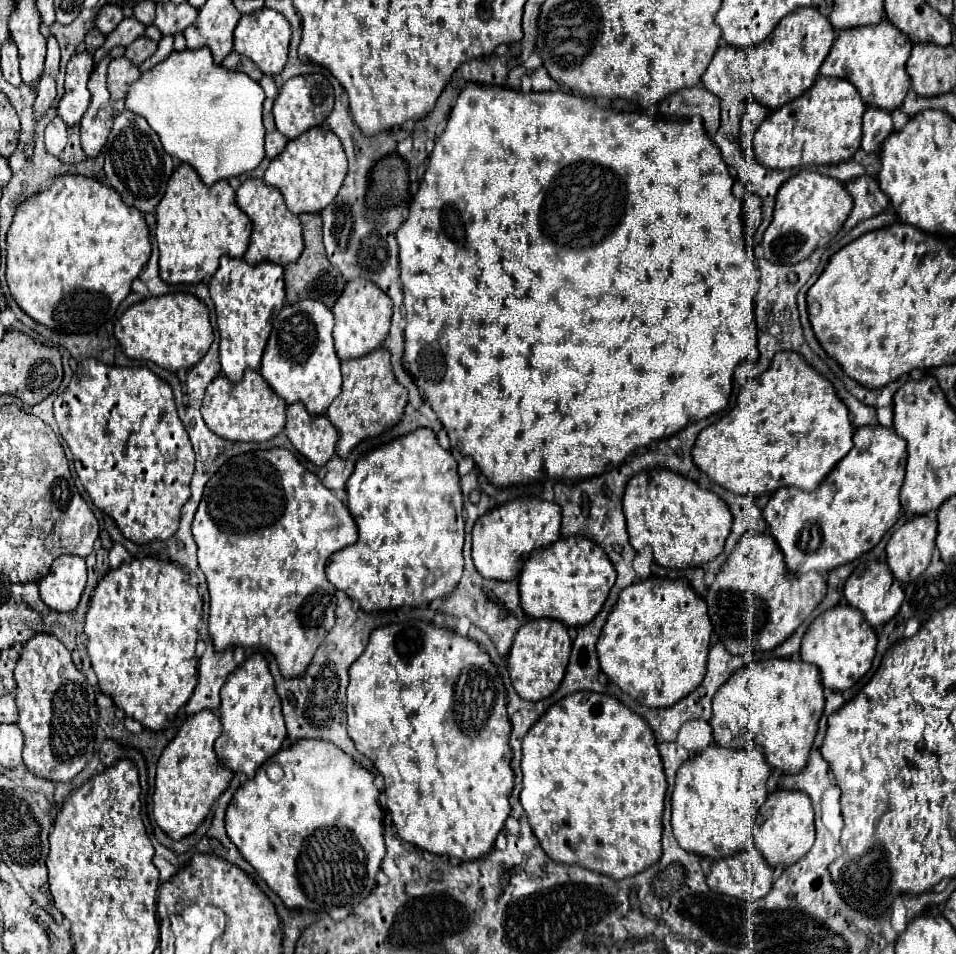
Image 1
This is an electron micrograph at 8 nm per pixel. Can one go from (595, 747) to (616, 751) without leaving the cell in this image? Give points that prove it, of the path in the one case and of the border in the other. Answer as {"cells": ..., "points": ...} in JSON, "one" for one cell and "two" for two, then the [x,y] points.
{"cells":"one","points":[[607,754]]}

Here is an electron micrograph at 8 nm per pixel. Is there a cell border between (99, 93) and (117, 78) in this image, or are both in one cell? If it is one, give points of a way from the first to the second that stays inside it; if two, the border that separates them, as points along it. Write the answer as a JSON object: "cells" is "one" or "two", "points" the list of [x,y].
{"cells":"two","points":[[112,60],[108,67],[106,83],[107,88],[109,89],[111,100],[114,101]]}

